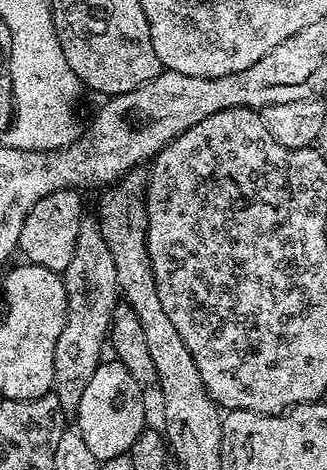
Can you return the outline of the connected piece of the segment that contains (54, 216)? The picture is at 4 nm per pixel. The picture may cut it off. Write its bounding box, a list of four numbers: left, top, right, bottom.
[19,189,84,275]

